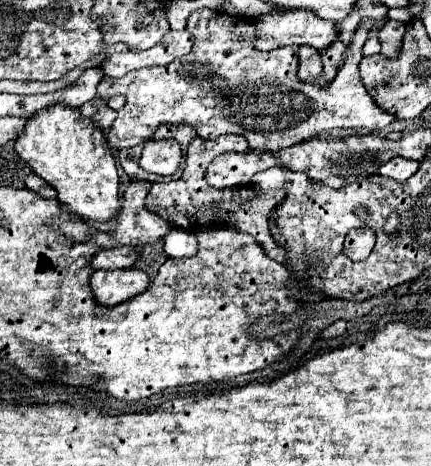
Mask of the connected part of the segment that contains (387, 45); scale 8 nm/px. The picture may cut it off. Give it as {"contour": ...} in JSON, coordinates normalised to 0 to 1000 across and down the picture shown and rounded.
{"contour":[[[900,41],[877,71],[877,84],[886,97],[882,118],[905,122],[905,127],[923,122],[923,114],[933,109],[933,79],[937,79],[937,49]]]}

